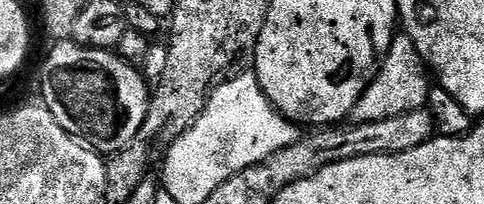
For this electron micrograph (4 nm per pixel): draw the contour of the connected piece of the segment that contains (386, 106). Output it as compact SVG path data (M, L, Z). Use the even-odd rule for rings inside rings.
M407 35L393 36L392 48L388 50L387 57L383 58L380 72L376 74L360 102L352 108L351 120L359 123L390 119L394 115L402 115L415 109L425 108L430 92L428 77L430 81L429 70L412 40Z

